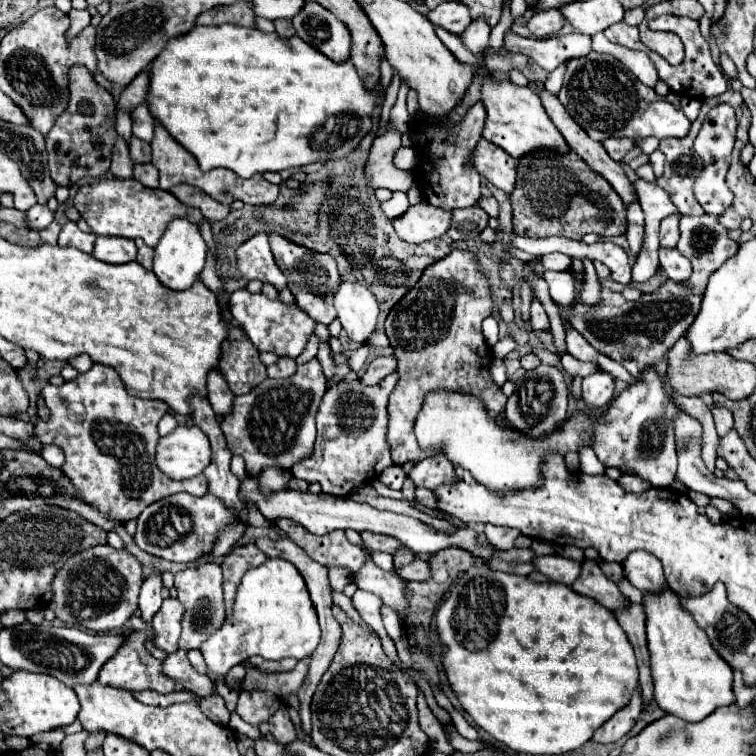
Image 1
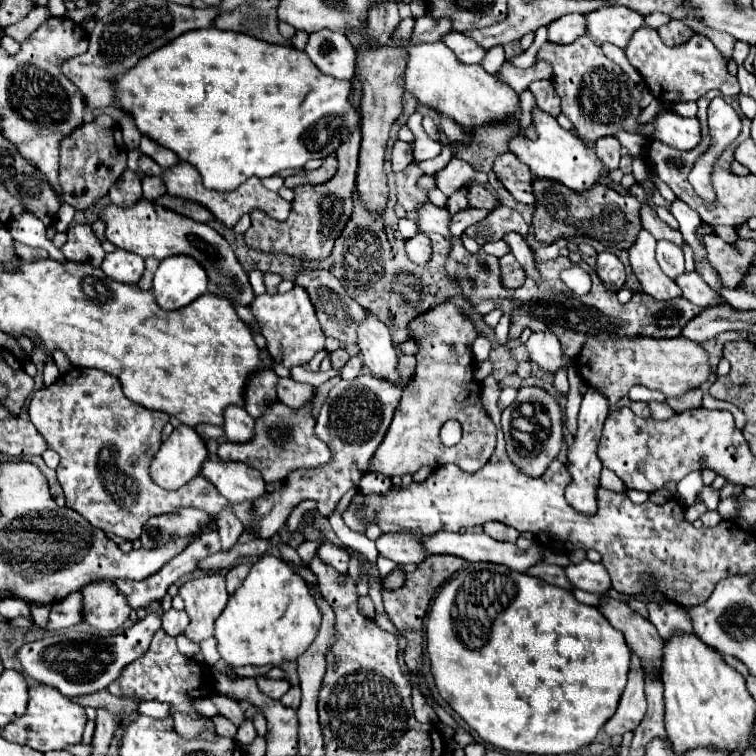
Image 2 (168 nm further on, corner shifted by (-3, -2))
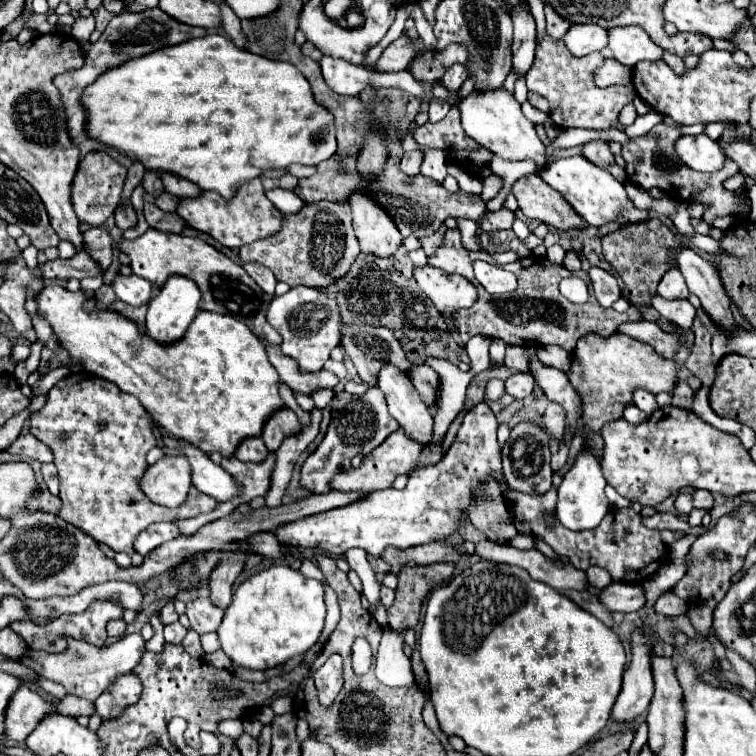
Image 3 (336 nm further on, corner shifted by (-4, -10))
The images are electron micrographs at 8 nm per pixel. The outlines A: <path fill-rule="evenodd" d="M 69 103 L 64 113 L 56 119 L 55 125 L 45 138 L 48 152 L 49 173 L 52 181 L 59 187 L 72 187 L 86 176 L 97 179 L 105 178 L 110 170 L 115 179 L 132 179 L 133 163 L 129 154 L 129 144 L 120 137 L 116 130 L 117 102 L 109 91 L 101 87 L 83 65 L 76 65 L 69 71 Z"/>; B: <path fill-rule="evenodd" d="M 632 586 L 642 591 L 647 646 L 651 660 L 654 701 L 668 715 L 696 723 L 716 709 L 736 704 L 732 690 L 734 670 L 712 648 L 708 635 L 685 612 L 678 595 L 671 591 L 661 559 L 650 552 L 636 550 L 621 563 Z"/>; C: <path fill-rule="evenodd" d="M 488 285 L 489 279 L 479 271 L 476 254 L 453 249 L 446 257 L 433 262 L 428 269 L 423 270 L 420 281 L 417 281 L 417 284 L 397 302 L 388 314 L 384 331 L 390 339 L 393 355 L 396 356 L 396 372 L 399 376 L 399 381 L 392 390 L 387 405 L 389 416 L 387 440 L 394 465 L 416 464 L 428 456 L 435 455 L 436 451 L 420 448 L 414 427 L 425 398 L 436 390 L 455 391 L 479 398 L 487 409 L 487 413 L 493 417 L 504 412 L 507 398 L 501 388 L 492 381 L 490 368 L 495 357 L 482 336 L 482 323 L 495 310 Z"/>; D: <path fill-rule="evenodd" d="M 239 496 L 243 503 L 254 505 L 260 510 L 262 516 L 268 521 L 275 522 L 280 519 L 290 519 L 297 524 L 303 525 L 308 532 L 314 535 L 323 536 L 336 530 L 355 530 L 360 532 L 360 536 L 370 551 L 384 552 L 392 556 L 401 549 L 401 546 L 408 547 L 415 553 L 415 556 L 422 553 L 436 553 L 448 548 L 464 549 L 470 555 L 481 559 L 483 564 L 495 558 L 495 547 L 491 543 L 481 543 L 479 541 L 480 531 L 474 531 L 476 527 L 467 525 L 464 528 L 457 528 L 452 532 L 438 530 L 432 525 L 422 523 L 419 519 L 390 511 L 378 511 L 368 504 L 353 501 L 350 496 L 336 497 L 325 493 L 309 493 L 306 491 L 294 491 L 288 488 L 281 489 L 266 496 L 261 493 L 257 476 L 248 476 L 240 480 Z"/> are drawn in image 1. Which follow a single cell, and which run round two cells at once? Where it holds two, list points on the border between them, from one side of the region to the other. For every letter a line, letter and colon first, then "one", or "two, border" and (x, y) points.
A: two, border (118, 135), (112, 147), (109, 169)
B: two, border (670, 590), (666, 589), (658, 593), (643, 594)
C: one
D: two, border (360, 532), (370, 530), (376, 533), (388, 534), (394, 537), (401, 545)

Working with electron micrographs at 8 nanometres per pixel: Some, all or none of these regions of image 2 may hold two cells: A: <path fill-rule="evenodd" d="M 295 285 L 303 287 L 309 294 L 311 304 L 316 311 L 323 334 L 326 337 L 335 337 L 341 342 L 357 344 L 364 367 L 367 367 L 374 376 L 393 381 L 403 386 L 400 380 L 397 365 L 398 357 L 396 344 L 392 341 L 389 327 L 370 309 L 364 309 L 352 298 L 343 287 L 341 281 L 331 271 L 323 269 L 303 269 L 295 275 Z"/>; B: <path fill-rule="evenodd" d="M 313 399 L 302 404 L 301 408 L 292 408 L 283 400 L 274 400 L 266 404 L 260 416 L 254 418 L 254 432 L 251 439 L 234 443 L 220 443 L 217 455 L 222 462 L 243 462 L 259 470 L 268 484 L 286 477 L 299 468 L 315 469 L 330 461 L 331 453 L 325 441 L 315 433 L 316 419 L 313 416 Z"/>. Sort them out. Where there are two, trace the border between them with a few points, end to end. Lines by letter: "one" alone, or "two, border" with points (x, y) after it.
A: two, border (365, 309), (364, 315), (355, 324), (356, 343)
B: one

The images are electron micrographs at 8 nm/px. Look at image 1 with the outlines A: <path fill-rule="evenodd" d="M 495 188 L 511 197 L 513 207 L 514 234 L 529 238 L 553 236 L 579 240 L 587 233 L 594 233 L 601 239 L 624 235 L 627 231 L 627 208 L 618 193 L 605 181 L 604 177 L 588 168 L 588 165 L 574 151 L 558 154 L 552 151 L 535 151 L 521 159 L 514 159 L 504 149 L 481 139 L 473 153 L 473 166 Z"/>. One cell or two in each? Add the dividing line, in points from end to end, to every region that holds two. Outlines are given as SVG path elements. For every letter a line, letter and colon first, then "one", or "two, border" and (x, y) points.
A: two, border (519, 160), (516, 164), (516, 177), (510, 195)

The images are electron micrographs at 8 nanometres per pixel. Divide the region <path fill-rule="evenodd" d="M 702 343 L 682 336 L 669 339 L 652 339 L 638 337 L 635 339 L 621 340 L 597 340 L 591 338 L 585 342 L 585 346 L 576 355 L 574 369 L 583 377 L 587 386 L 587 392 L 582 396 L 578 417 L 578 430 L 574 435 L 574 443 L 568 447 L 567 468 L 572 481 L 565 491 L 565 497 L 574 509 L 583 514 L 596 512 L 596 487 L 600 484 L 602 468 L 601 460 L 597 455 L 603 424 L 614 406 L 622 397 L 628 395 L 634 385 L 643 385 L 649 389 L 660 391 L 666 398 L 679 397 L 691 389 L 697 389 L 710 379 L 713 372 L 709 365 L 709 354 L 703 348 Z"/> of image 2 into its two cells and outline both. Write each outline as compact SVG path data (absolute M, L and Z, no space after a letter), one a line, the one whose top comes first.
M682 336L669 339L638 337L635 339L597 340L591 338L576 355L574 369L587 385L604 393L610 406L628 395L634 385L660 391L666 398L679 397L697 389L710 379L713 372L709 354L702 343Z
M592 385L587 386L587 392L582 396L578 417L578 430L574 435L574 443L568 447L567 468L572 481L565 491L565 497L574 509L583 514L594 514L596 512L596 487L600 484L602 468L601 460L597 455L599 441L601 438L603 424L611 412L609 400L604 393L601 393Z

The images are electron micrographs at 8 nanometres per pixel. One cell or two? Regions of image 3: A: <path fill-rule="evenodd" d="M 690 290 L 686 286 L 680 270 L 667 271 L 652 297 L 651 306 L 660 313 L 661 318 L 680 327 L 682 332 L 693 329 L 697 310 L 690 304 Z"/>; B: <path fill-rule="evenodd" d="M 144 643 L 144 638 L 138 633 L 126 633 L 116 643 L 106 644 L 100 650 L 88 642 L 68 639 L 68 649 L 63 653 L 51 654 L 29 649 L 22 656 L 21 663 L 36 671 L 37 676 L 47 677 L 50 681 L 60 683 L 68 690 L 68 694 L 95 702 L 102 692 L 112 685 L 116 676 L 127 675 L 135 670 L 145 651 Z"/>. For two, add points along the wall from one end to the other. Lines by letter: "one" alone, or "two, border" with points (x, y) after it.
A: two, border (657, 294), (670, 300), (682, 298), (686, 300)
B: one

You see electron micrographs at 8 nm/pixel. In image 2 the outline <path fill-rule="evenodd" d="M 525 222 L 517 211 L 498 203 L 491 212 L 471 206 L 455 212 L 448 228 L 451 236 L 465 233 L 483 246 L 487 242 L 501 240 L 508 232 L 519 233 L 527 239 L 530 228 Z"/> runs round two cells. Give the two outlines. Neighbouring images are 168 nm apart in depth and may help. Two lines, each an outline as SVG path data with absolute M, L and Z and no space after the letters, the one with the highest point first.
M498 203L486 218L467 227L464 233L481 246L490 241L501 240L508 232L519 233L522 238L527 239L530 228L525 222L517 211Z
M469 206L468 209L462 209L455 212L448 223L451 236L461 236L467 227L483 220L490 213L484 209Z

